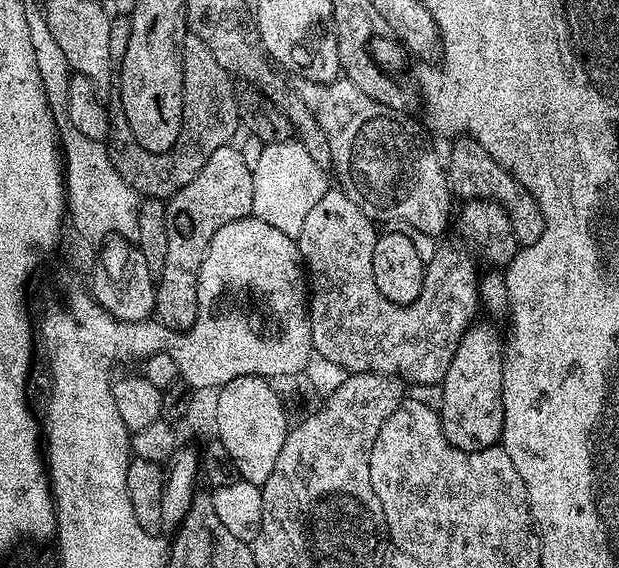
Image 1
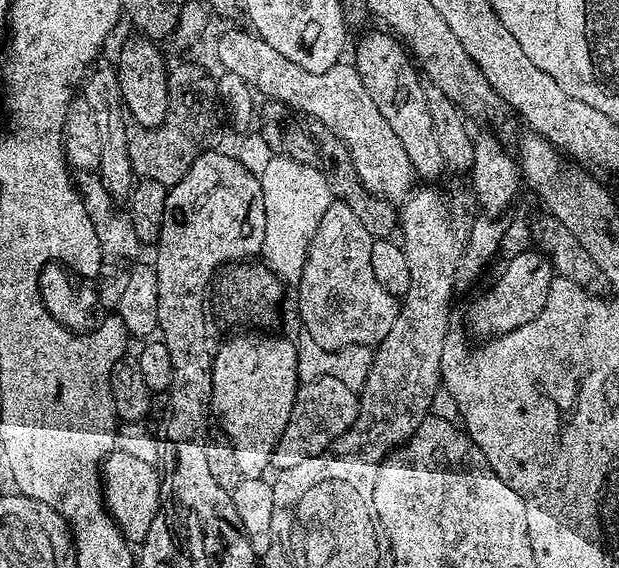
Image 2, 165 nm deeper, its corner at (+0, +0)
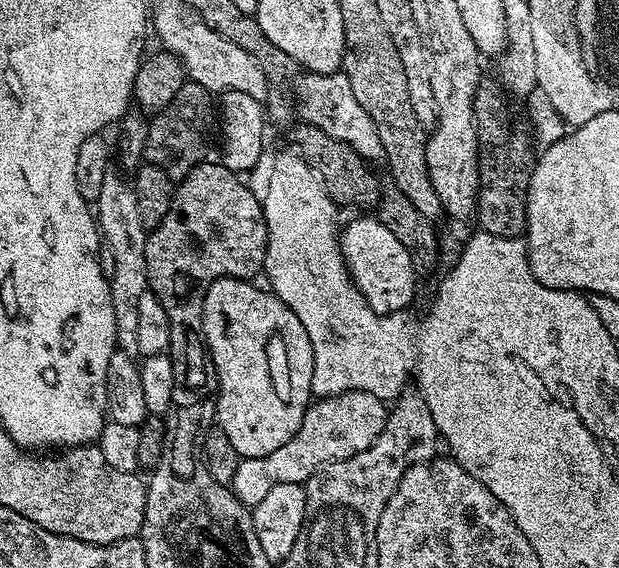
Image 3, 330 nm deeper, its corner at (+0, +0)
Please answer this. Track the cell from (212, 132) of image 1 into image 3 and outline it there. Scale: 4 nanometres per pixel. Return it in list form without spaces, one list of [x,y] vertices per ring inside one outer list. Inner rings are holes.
[[[185,82],[174,94],[166,107],[151,117],[147,125],[148,133],[144,143],[143,159],[166,170],[173,182],[184,179],[197,164],[205,159],[204,151],[208,148],[208,123],[214,120],[214,96],[200,84]]]

